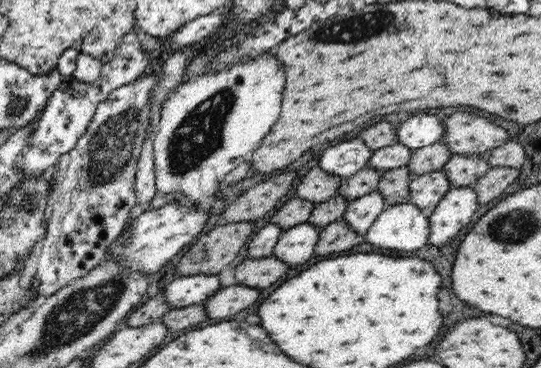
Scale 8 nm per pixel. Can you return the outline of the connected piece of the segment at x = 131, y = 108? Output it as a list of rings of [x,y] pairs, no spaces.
[[[150,73],[109,94],[98,105],[88,129],[69,151],[66,177],[58,187],[58,199],[47,219],[47,236],[42,243],[32,289],[34,299],[43,300],[71,281],[79,280],[104,261],[104,253],[127,225],[131,209],[137,204],[135,175],[138,160],[150,127],[151,93],[160,81],[161,73]]]

